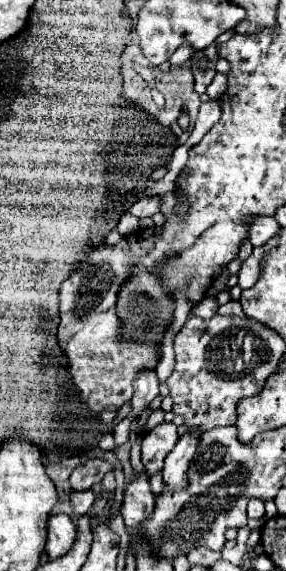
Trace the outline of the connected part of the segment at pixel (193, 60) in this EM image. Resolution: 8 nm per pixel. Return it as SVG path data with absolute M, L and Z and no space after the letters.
M216 42L210 44L204 50L194 50L194 54L188 58L188 64L190 64L194 80L196 80L194 90L198 94L204 94L206 88L210 86L210 82L214 80L218 60L220 60L220 54L218 54L218 44Z

